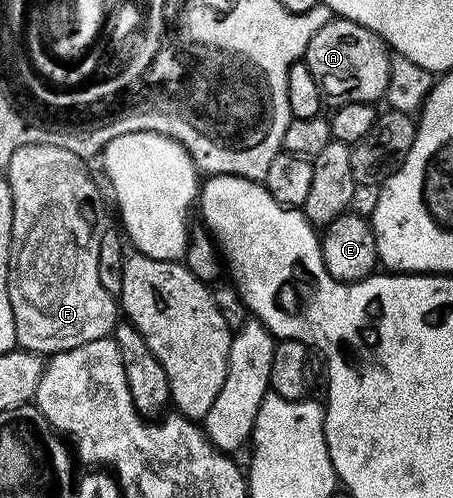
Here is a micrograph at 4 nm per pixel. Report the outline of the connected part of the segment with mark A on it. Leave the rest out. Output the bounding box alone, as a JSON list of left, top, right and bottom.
[303,16,391,103]

